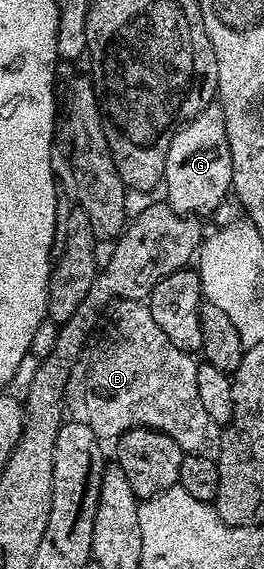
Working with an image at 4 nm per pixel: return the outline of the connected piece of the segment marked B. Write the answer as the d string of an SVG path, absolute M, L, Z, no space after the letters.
M122 300L117 303L118 311L114 314L114 323L110 326L110 331L106 334L106 339L98 346L98 351L94 354L94 359L90 362L90 399L86 402L85 421L90 423L94 433L99 439L111 440L117 439L119 436L126 433L127 430L132 430L136 426L146 426L149 430L159 430L168 436L172 436L172 440L176 440L176 444L180 444L180 448L187 454L203 454L209 458L214 458L218 451L224 445L224 439L220 431L219 423L212 420L212 416L208 416L208 408L204 408L204 400L200 398L200 388L198 387L198 367L197 361L193 362L191 355L185 350L176 348L176 344L172 344L172 340L168 340L168 336L164 336L164 328L160 328L160 324L156 324L156 320L149 305L142 300Z

